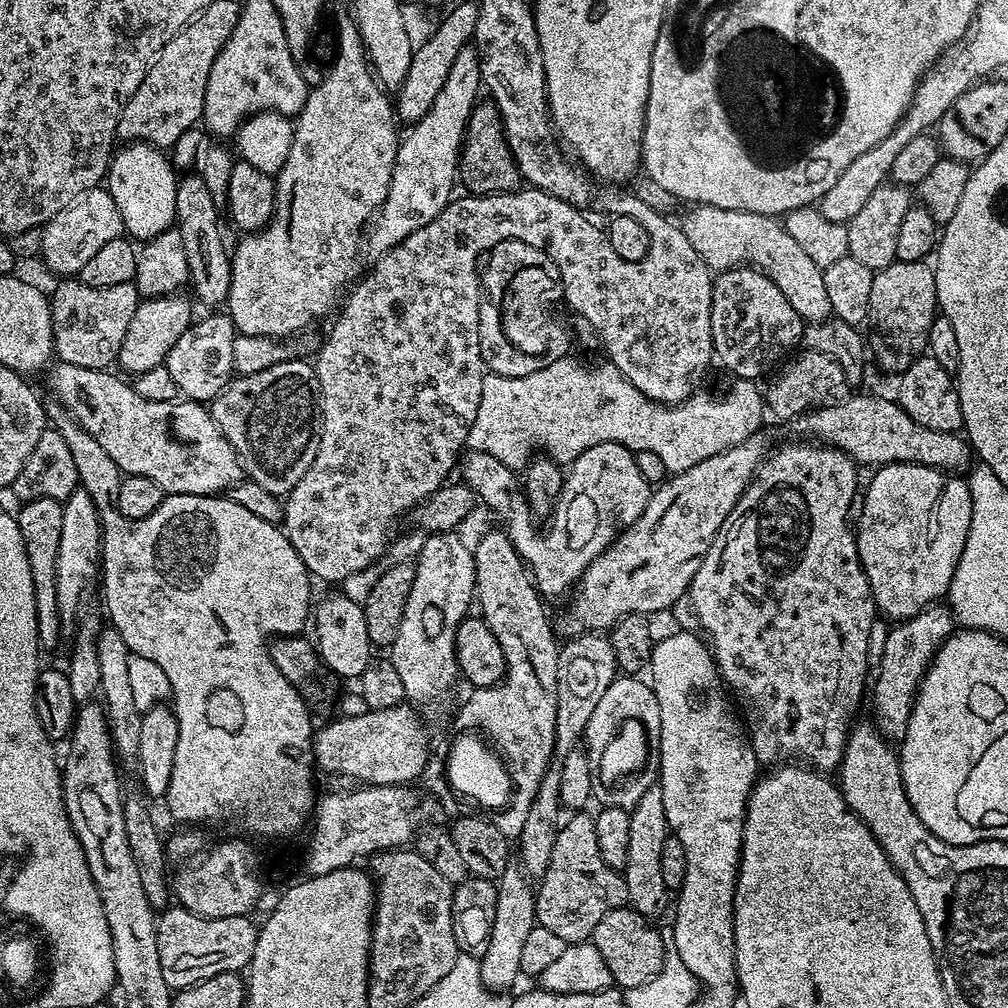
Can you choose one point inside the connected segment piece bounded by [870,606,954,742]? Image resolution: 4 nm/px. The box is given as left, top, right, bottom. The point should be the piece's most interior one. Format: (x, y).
(911, 645)

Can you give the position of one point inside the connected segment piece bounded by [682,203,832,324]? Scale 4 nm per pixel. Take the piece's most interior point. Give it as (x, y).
(725, 239)

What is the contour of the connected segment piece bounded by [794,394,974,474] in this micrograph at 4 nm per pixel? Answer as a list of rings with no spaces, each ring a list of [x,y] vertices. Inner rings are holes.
[[[852,394],[840,404],[816,408],[797,416],[794,426],[800,435],[797,437],[811,438],[833,448],[840,448],[860,466],[921,464],[941,469],[949,474],[960,474],[974,460],[972,446],[960,432],[943,432],[921,426],[918,422],[914,422],[914,418],[910,418],[910,414],[906,414],[906,410],[900,408],[895,399],[887,400],[884,396]]]

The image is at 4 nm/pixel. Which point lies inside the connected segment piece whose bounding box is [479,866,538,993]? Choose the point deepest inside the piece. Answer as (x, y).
(516, 915)

